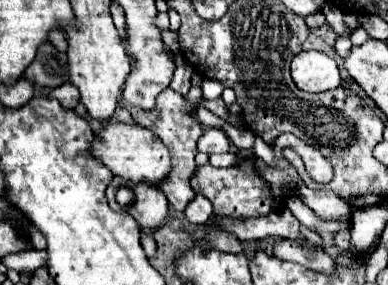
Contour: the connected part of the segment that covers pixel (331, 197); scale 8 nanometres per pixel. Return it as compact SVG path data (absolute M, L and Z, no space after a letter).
M296 178L296 196L302 198L302 202L314 210L314 214L322 220L342 220L346 218L352 208L348 202L344 202L336 192L332 190L310 190L302 182L302 178Z

